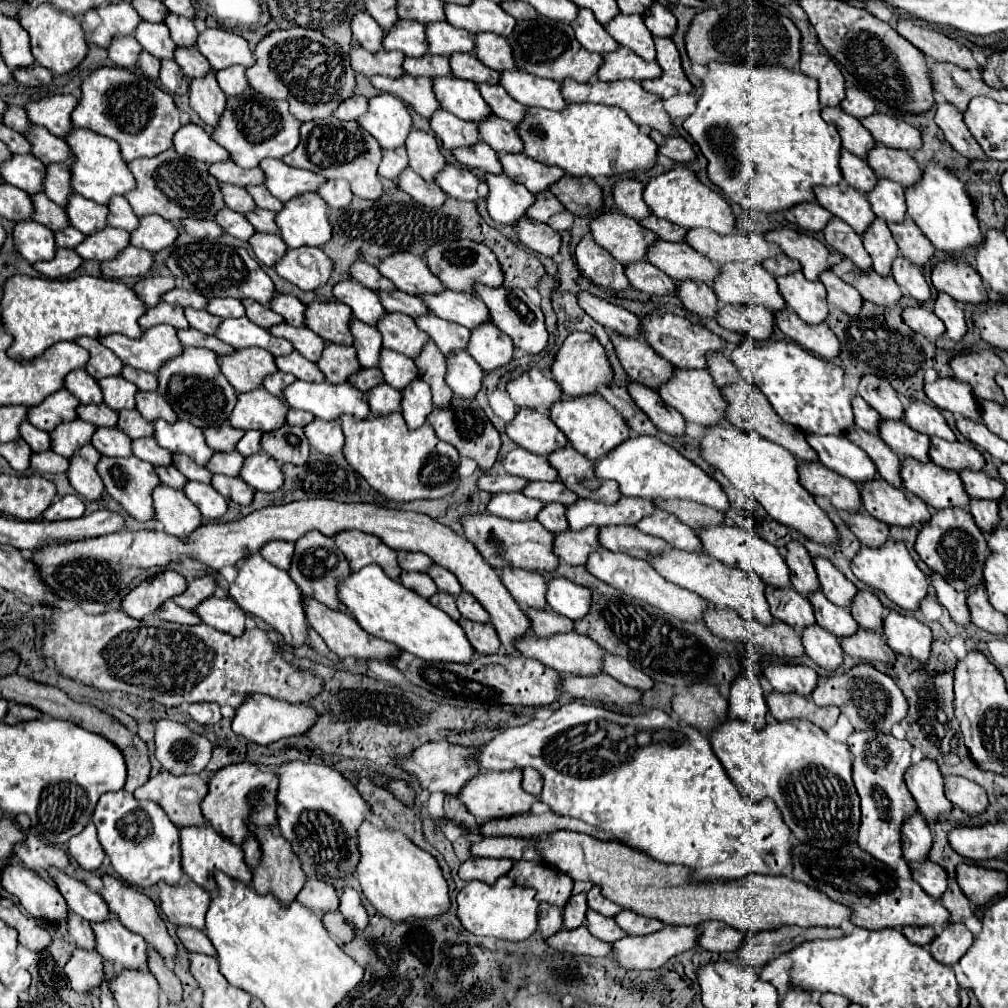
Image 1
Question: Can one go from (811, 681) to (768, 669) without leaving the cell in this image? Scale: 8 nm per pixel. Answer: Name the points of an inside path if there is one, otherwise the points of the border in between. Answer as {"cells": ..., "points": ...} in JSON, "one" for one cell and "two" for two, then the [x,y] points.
{"cells":"one","points":[[797,672]]}

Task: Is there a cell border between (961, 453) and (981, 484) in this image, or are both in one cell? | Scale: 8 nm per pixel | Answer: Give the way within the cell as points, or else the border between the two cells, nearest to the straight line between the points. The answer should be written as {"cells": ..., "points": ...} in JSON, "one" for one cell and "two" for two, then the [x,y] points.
{"cells":"two","points":[[960,473],[964,472],[965,470],[972,470],[975,472],[984,471]]}

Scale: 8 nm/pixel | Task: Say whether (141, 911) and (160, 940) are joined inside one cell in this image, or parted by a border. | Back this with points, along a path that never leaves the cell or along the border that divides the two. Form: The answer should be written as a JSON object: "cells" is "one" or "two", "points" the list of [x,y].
{"cells":"one","points":[[153,926]]}

